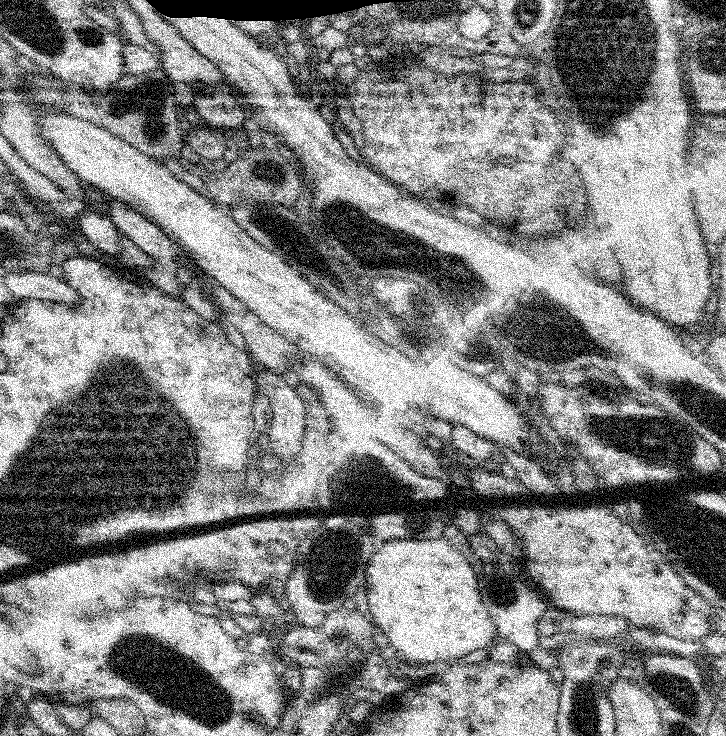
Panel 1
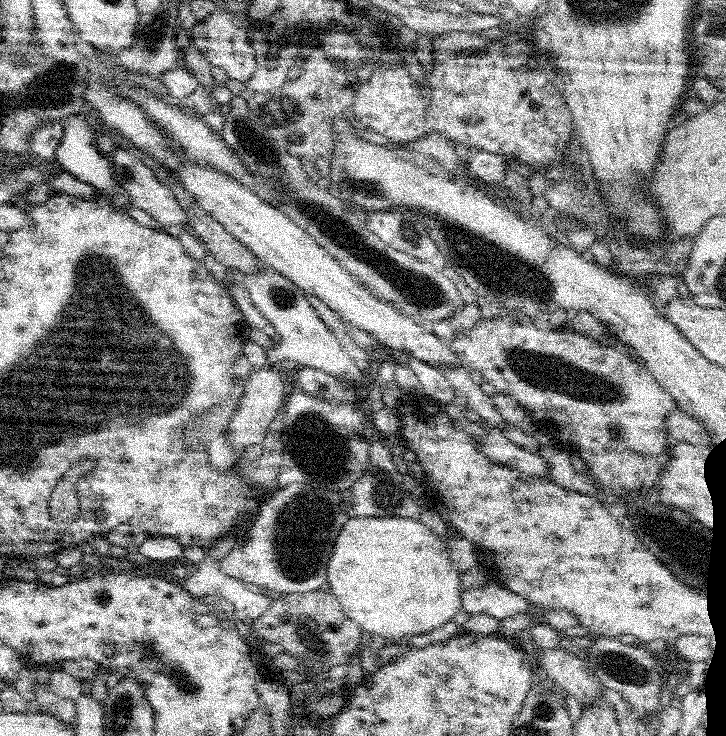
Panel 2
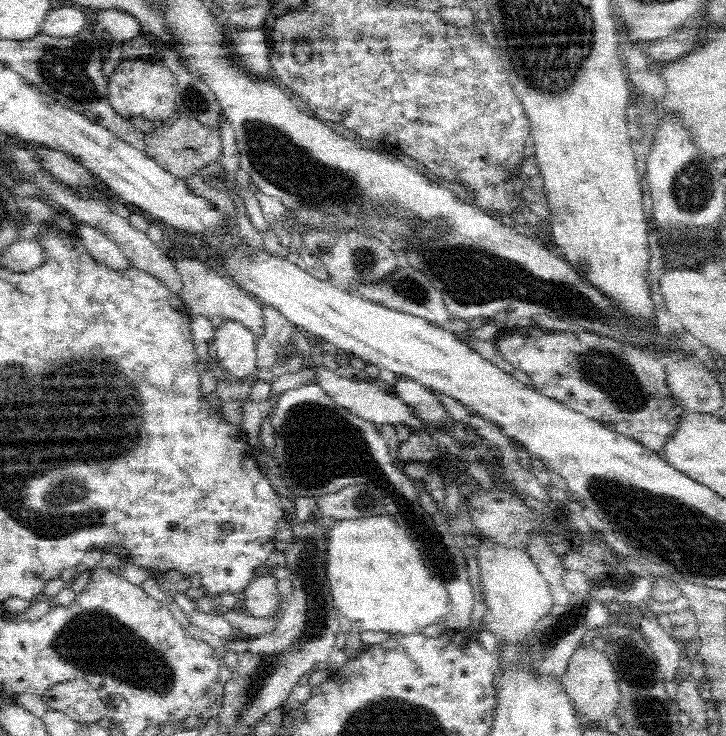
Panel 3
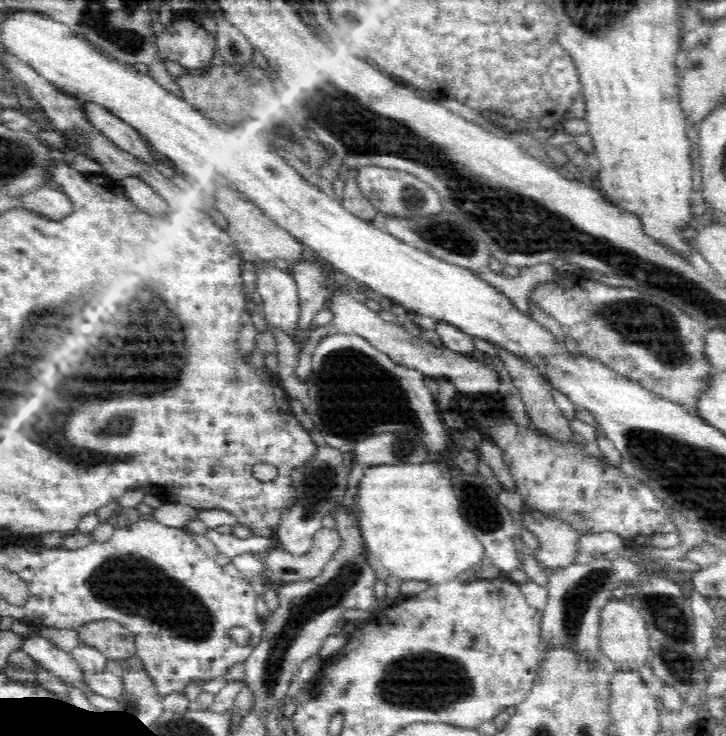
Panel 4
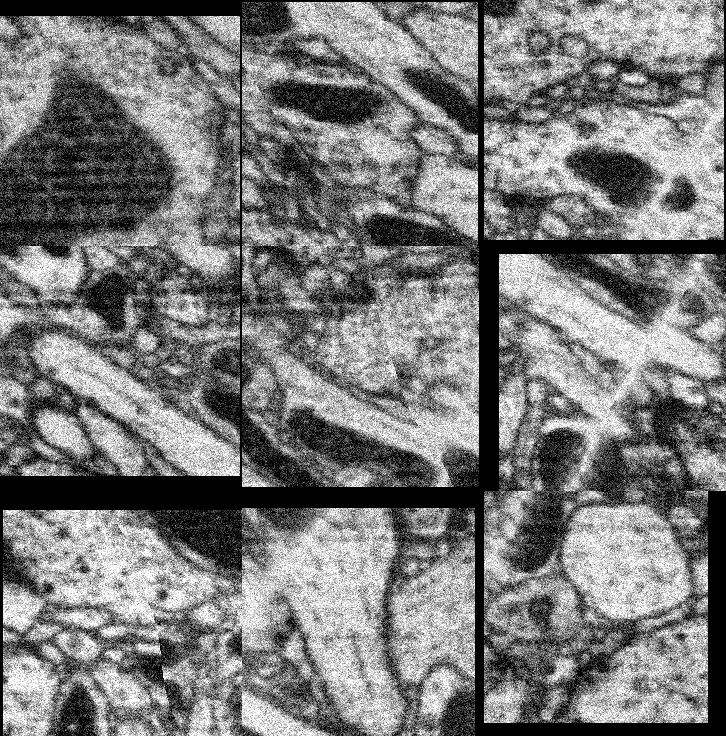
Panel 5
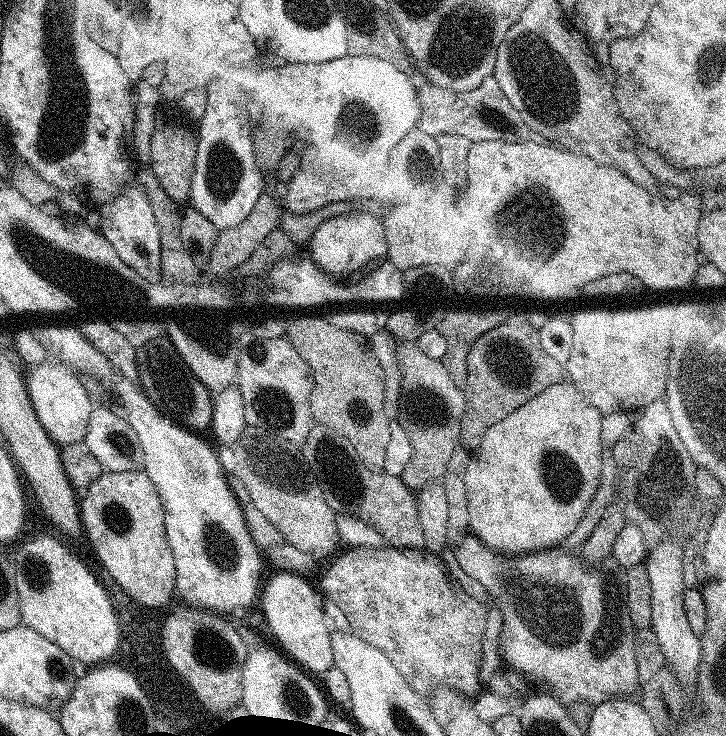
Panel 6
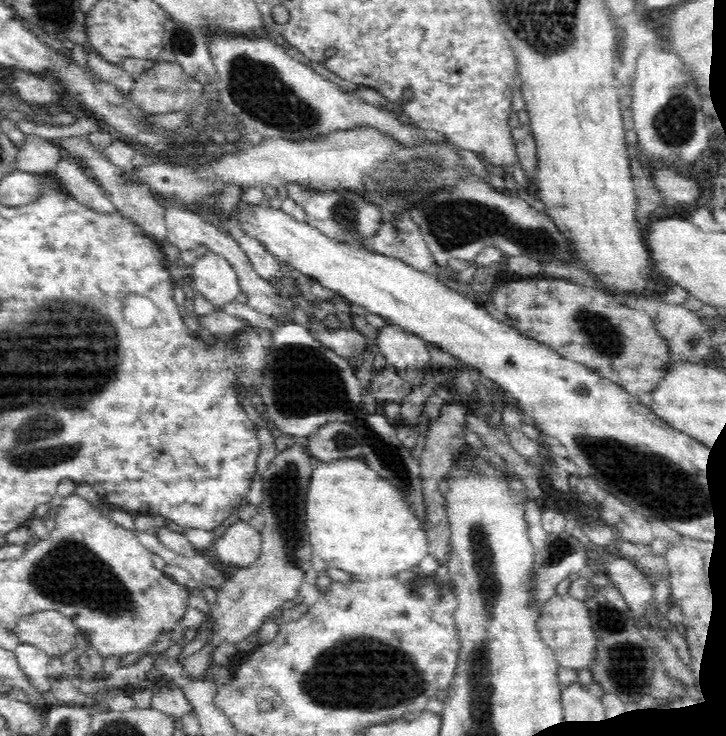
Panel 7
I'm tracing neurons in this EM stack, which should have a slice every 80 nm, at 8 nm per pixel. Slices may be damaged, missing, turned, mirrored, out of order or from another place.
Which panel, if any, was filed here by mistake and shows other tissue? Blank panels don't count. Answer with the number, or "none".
6

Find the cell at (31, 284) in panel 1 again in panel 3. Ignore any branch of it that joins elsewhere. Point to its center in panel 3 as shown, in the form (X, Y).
(27, 256)

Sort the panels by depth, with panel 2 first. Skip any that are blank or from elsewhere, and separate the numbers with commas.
2, 5, 1, 4, 3, 7

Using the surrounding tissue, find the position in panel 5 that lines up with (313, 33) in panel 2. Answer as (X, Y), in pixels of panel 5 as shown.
(268, 288)

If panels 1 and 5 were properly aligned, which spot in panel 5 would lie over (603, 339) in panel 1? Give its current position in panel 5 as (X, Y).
(307, 17)

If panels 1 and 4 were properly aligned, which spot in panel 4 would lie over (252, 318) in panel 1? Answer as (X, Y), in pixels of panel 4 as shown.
(243, 204)

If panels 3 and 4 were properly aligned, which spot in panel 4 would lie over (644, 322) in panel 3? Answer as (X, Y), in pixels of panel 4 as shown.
(689, 280)

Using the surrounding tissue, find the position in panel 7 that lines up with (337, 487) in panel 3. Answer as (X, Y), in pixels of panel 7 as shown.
(315, 426)

